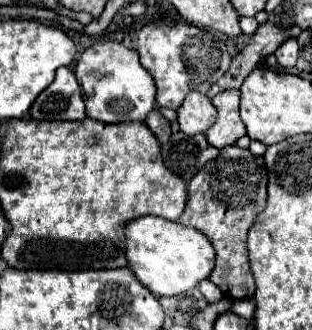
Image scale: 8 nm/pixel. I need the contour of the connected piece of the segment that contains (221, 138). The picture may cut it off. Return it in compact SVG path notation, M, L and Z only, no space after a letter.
M225 90L211 102L217 108L219 118L205 132L205 136L209 144L213 144L217 150L223 150L227 146L233 146L241 136L247 134L239 116L239 90Z

